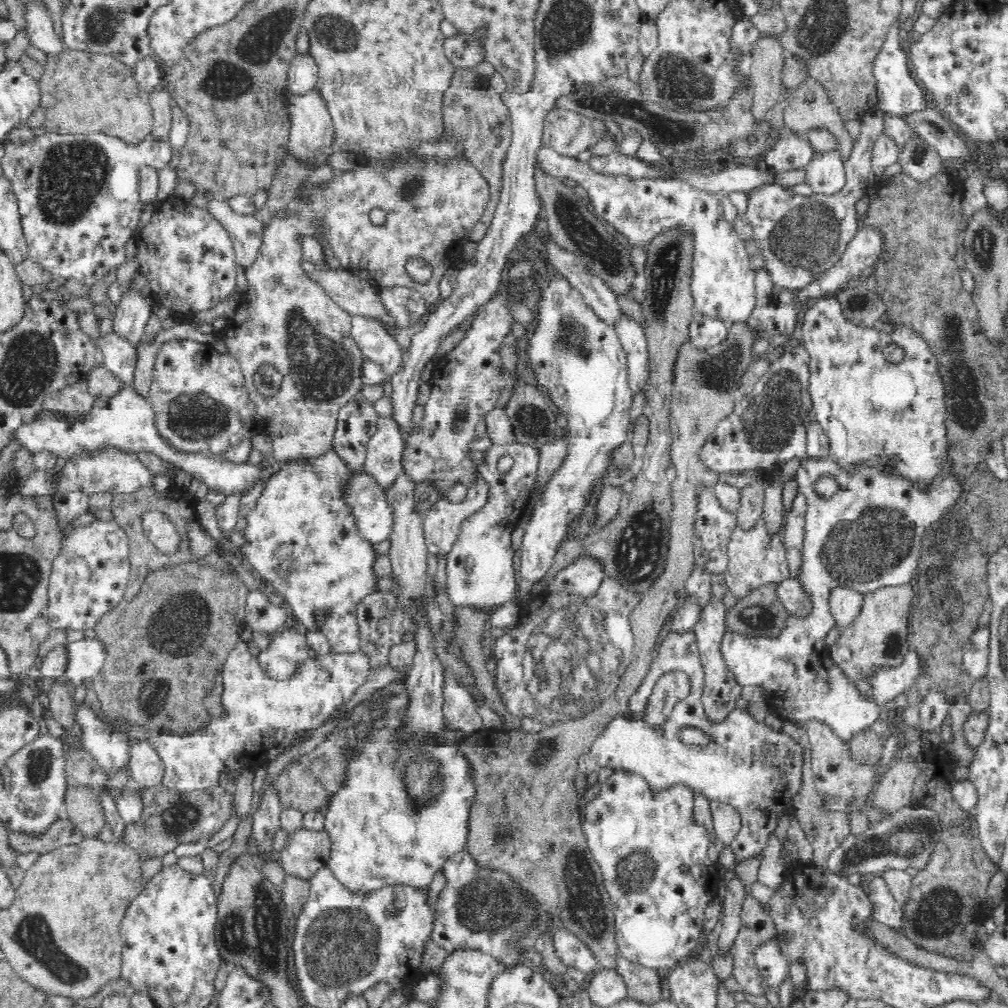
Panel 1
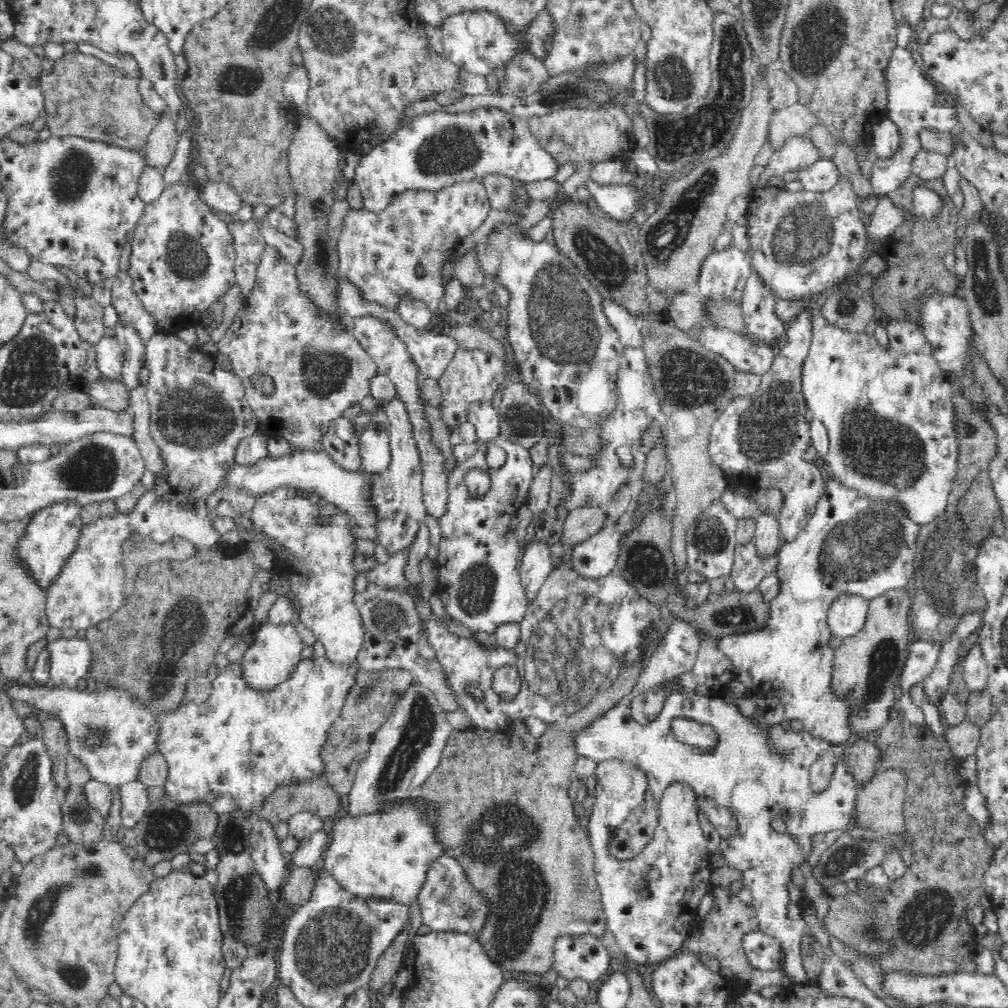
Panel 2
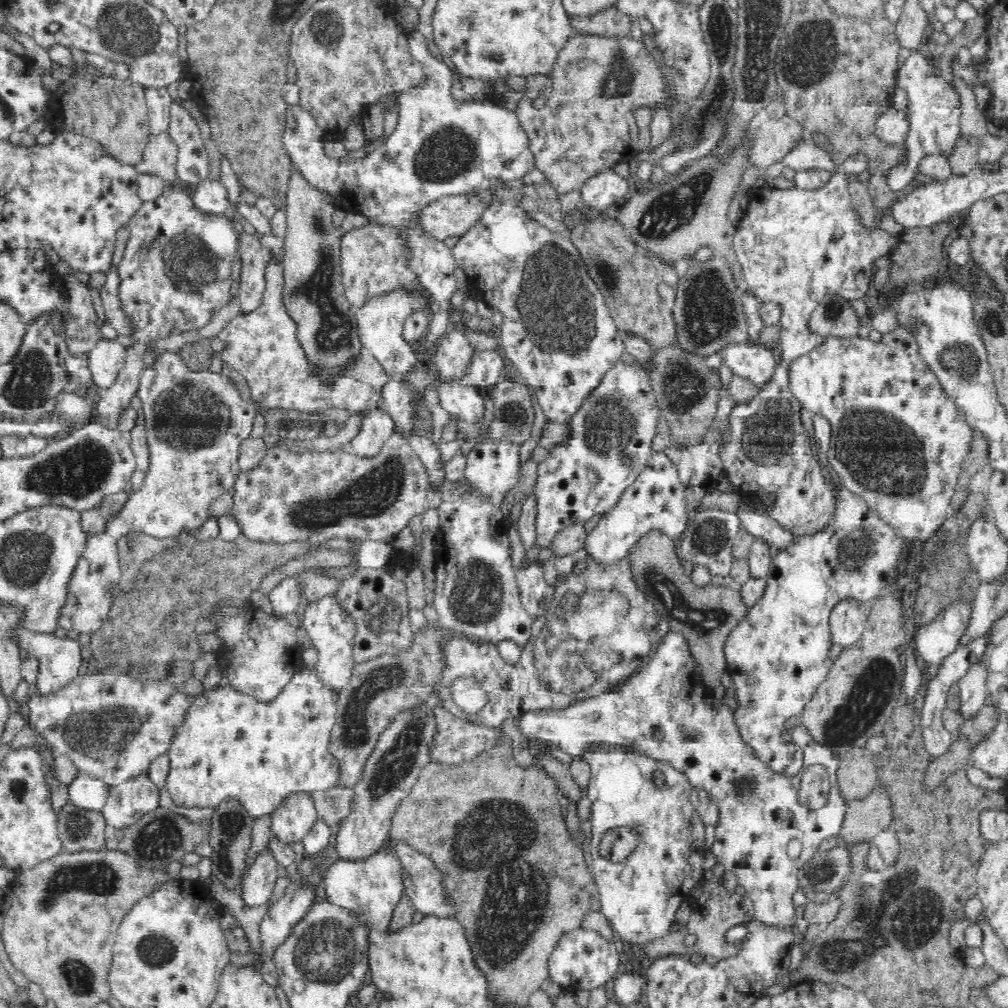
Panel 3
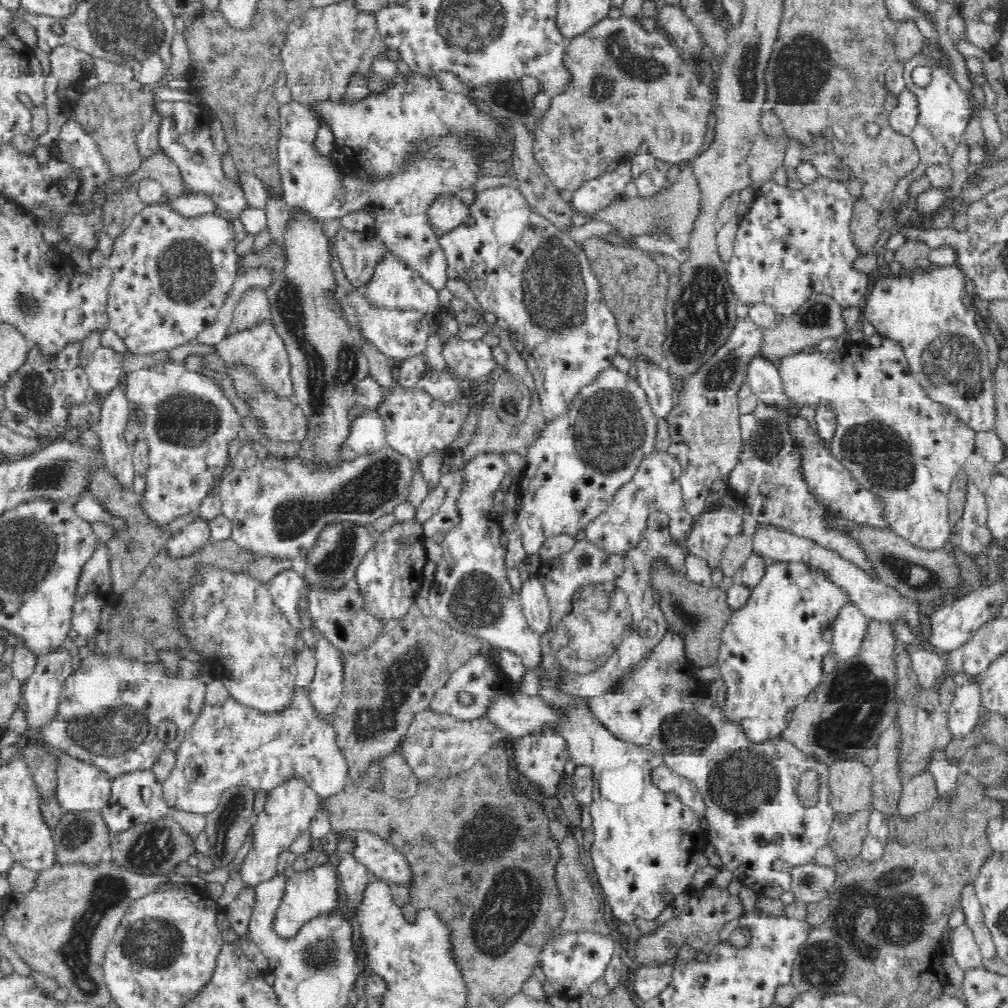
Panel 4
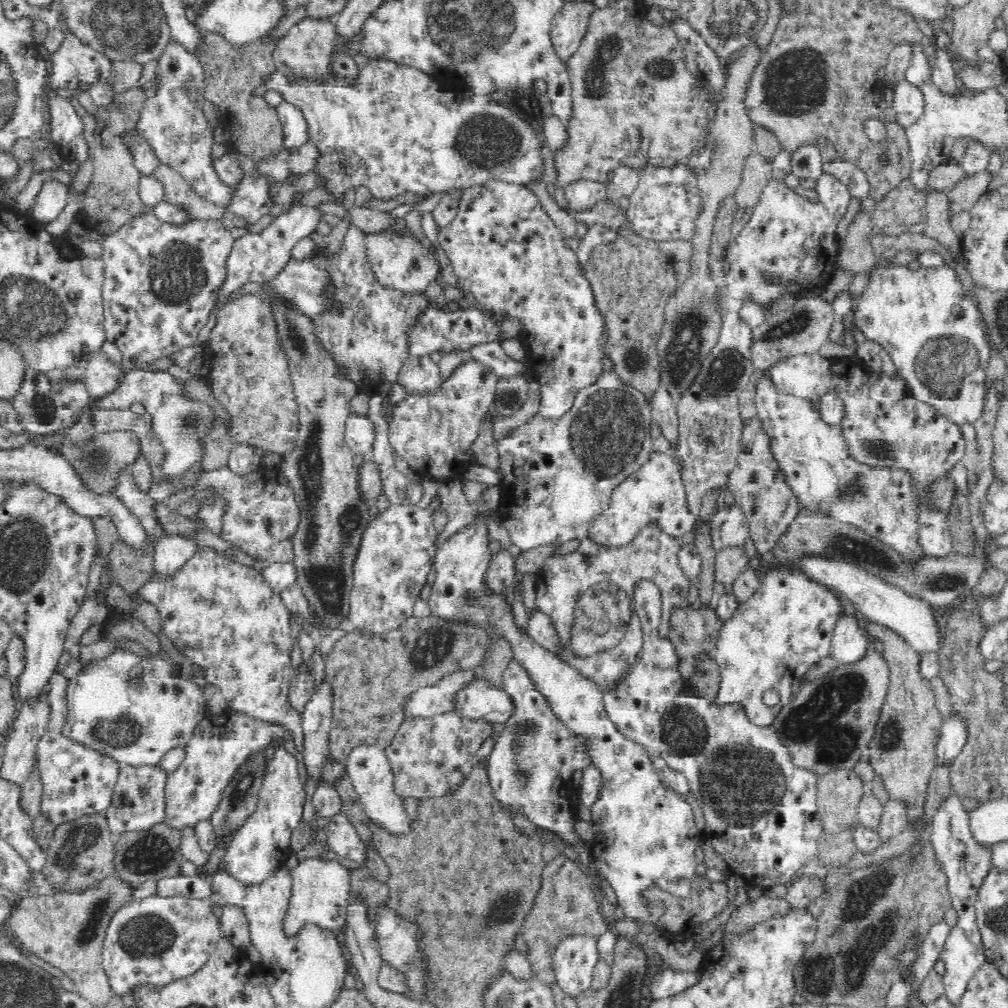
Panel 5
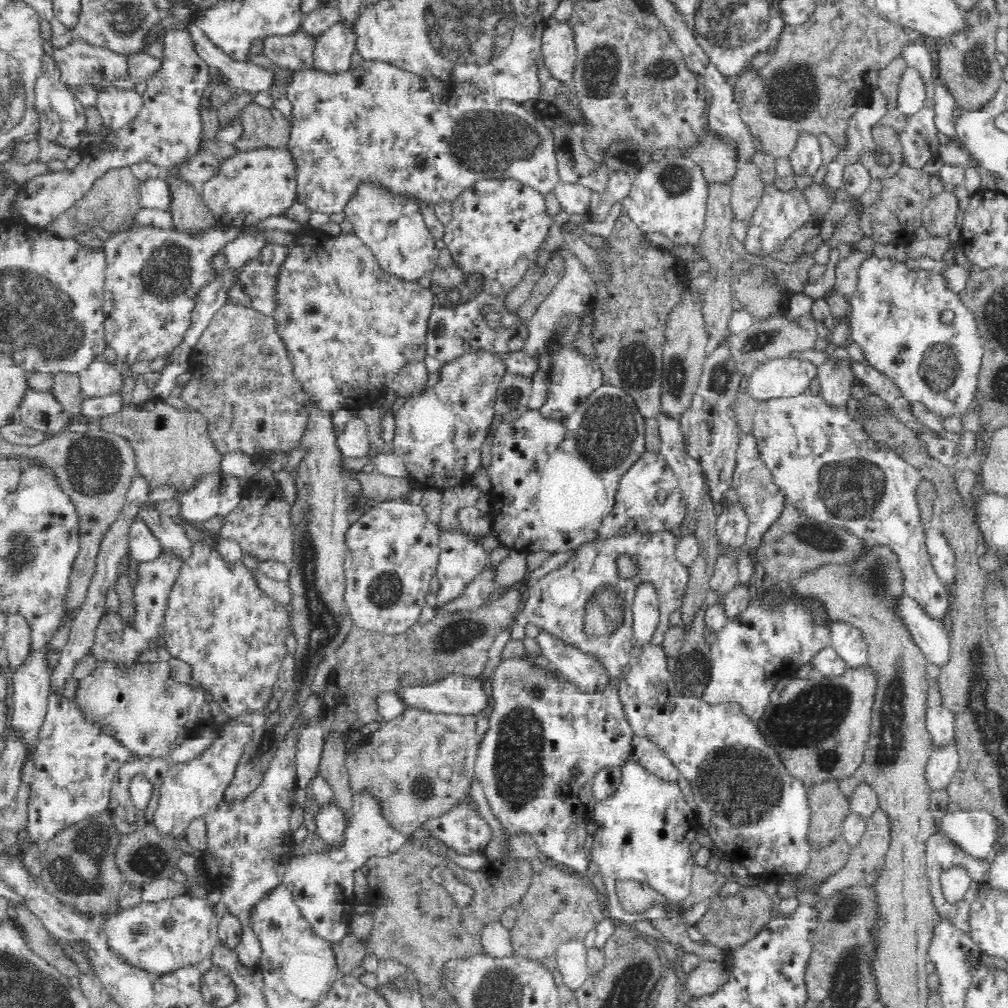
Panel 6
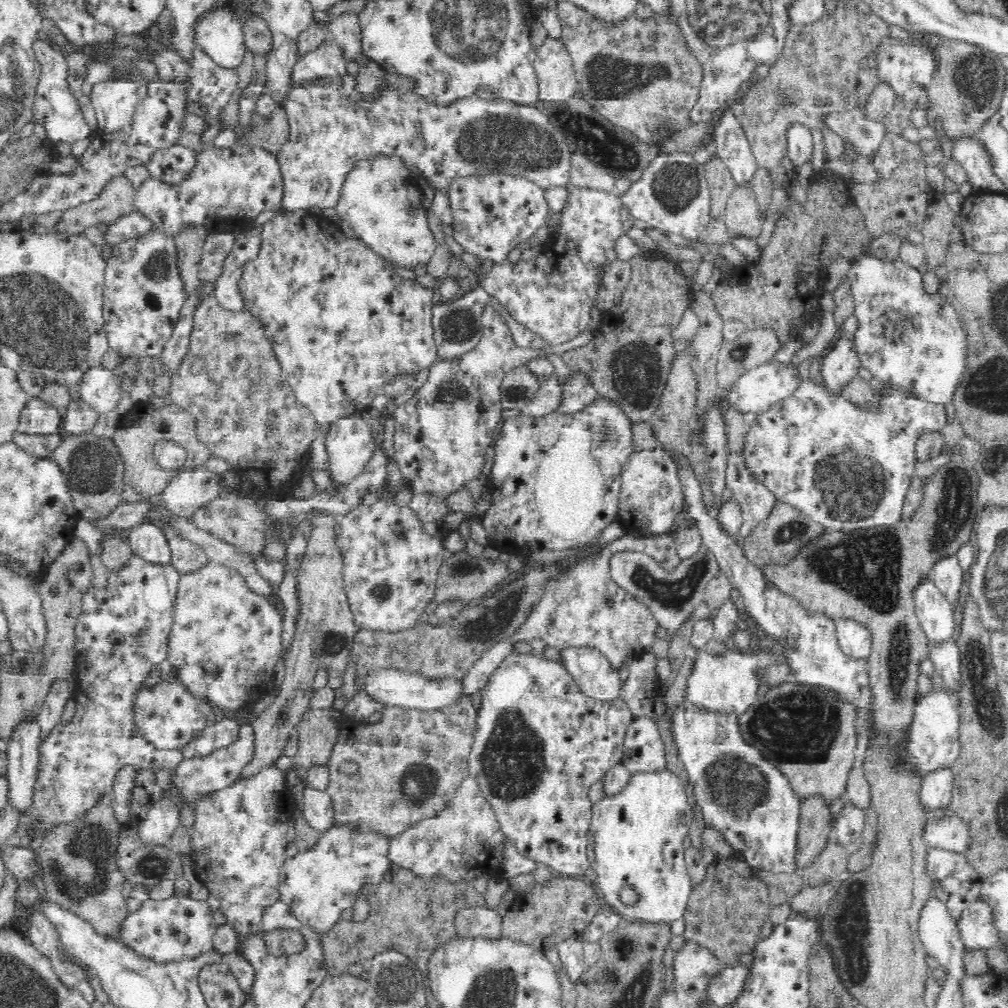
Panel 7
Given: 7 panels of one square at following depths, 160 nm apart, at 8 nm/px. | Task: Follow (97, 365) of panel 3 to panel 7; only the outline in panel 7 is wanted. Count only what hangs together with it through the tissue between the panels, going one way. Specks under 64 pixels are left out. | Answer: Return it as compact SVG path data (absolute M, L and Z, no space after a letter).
M102 365L91 367L83 374L75 394L82 399L96 414L114 412L120 404L124 391L119 376Z

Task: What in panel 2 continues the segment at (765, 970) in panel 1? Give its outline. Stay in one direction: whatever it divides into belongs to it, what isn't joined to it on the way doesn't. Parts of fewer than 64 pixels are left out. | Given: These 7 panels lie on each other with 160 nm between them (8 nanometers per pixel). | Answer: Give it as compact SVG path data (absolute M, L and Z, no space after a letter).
M759 929L745 932L741 938L742 950L750 968L776 970L785 961L781 942Z

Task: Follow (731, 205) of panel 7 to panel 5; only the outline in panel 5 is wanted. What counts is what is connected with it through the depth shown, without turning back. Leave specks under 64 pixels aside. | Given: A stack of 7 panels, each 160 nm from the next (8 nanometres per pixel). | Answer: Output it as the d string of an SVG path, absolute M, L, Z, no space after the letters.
M752 152L742 169L742 180L736 193L735 201L739 212L752 208L772 179L773 171L770 161L758 152Z

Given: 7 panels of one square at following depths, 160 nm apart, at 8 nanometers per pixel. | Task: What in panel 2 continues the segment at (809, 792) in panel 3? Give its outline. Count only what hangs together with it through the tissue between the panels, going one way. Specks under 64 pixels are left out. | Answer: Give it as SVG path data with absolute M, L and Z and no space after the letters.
M832 743L828 753L823 753L816 762L809 767L809 781L812 792L820 794L831 789L833 785L833 768L836 761L844 761L846 750L842 744Z

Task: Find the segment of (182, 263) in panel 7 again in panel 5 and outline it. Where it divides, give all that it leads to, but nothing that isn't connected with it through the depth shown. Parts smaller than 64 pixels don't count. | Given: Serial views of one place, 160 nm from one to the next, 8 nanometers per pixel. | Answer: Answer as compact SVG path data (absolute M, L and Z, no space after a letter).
M160 164L153 176L164 186L165 201L182 209L188 221L222 219L225 207L198 195L173 168Z

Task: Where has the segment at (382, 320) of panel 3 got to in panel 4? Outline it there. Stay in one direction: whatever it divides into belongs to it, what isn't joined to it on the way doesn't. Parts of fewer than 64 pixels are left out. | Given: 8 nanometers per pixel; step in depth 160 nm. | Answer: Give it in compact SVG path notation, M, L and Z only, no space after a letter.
M386 248L374 265L372 274L366 284L365 294L378 307L396 310L419 310L429 315L437 313L439 308L437 291L422 275L410 269L398 255Z

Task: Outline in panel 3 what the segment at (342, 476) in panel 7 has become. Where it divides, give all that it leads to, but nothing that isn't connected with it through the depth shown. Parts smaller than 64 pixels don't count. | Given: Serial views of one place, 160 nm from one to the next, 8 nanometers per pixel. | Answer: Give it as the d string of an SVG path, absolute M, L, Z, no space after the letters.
M382 408L368 410L362 418L358 434L352 438L348 450L353 455L370 458L383 447L383 444L395 432L394 421Z

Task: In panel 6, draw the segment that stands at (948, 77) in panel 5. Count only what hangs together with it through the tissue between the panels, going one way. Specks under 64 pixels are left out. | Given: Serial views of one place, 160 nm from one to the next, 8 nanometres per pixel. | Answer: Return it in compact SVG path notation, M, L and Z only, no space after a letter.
M936 79L935 83L934 125L936 125L936 130L942 132L944 136L948 136L949 140L954 140L954 142L960 144L953 116L956 103L954 103L954 99L951 98L950 93L946 91L946 87L942 85L940 79Z

